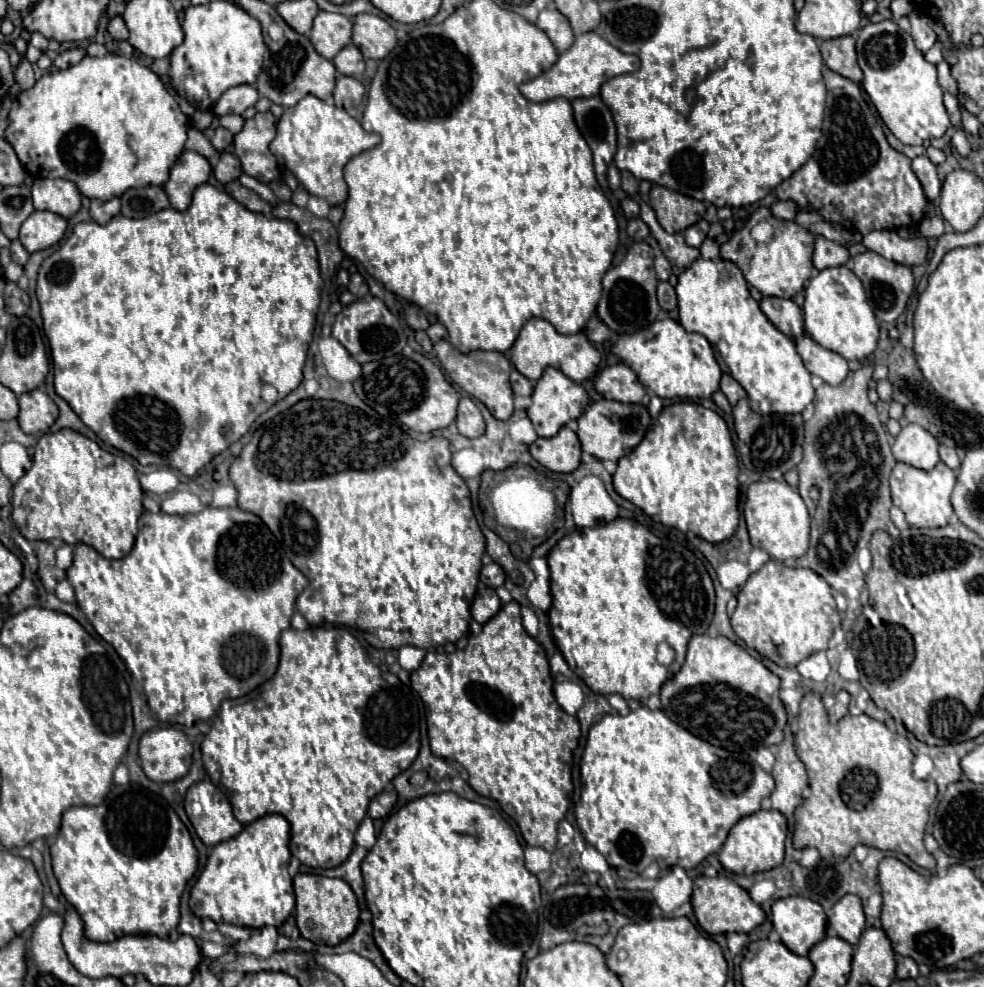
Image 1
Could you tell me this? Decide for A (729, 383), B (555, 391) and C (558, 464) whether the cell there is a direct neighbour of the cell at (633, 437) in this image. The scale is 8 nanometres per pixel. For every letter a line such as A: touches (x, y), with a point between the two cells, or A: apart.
A: apart
B: touches (584, 410)
C: touches (578, 439)

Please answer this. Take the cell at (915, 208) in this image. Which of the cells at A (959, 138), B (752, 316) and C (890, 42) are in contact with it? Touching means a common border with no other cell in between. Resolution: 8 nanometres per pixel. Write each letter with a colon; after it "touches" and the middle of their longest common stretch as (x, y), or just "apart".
A: apart
B: apart
C: touches (871, 106)

